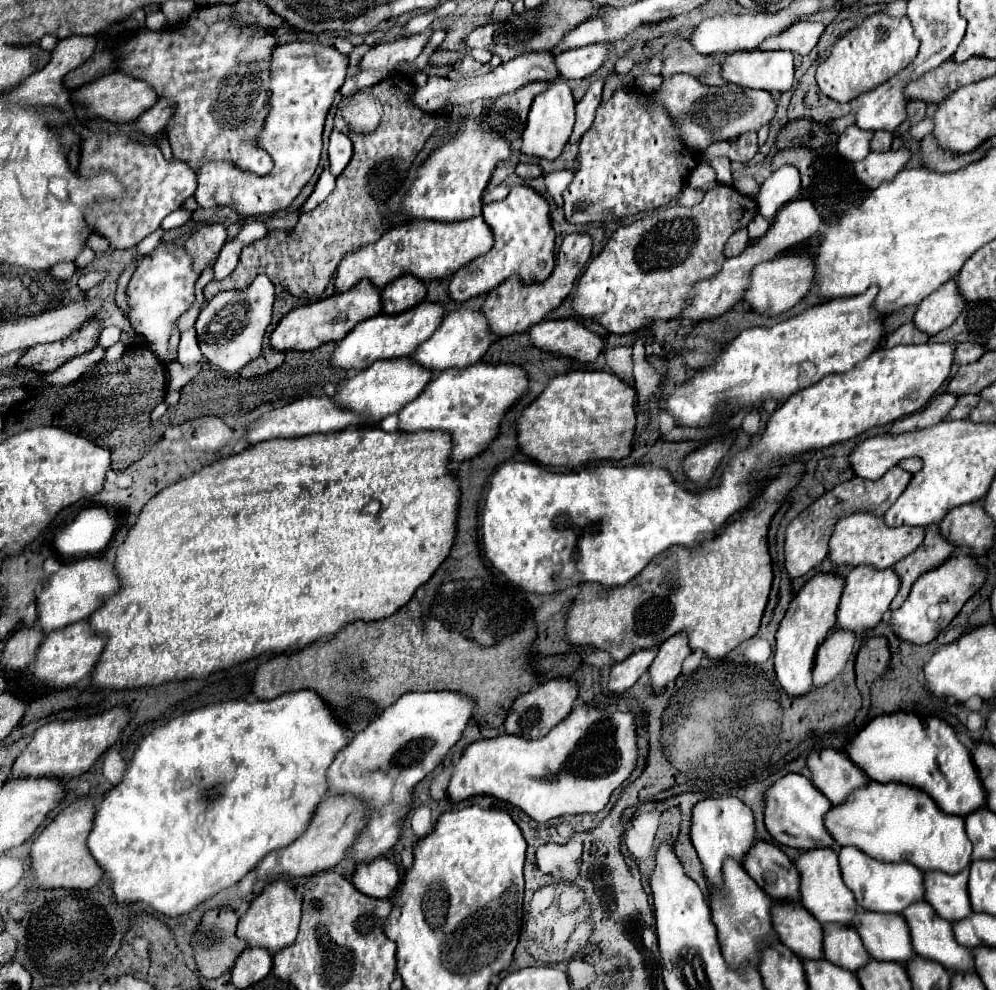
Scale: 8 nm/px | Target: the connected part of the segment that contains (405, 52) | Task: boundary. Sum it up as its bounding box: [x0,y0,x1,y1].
[359,24,437,70]

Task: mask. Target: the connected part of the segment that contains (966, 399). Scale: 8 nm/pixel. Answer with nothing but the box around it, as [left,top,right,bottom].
[947,394,979,420]

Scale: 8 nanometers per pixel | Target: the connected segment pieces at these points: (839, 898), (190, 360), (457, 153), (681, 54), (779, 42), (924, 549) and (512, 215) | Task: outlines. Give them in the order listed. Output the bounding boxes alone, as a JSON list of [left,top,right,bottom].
[[793,848,857,924],[177,332,203,366],[403,120,511,222],[661,38,713,78],[759,22,825,56],[891,524,953,610],[449,186,555,302]]

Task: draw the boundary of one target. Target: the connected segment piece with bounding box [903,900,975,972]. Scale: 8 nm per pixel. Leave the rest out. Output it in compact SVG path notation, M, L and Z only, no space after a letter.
M925 900L909 904L909 908L905 908L903 918L909 924L909 932L911 932L911 940L913 940L913 950L919 956L935 960L935 962L943 964L947 970L953 970L953 972L955 970L957 972L973 972L975 970L973 968L973 954L971 954L971 950L963 948L961 944L955 942L955 936L953 936L953 930L951 930L951 922L939 918Z

